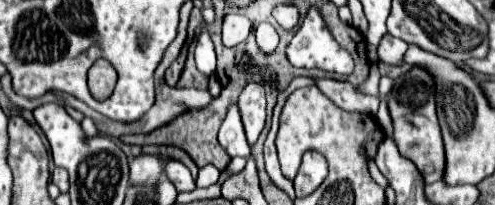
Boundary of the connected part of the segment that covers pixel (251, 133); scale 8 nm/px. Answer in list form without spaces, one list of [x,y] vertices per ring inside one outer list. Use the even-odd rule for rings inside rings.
[[[247,84],[239,96],[239,114],[245,126],[245,134],[249,144],[253,146],[265,126],[265,90],[261,84]]]

